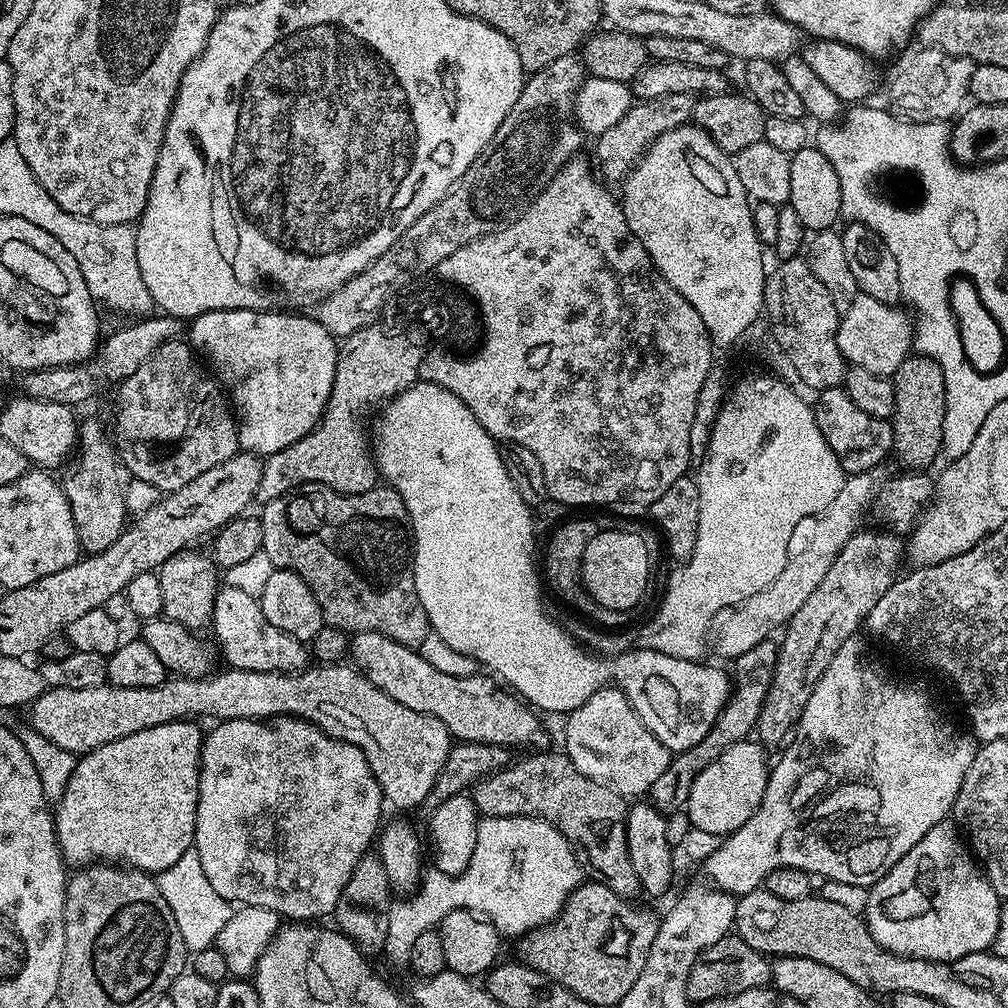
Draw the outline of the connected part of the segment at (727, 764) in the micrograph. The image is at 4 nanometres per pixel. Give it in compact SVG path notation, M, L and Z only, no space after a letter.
M749 738L722 750L722 754L718 754L718 758L714 758L714 762L710 762L698 778L694 778L686 811L697 833L700 831L708 836L723 838L754 818L754 810L758 810L762 794L766 794L770 771L767 755L769 753L755 739Z

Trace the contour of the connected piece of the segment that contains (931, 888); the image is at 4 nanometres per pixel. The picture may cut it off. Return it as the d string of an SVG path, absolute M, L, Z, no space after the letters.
M951 819L938 822L938 826L931 828L926 838L910 849L887 876L867 889L866 896L868 901L862 907L862 915L874 942L899 956L919 960L957 960L966 954L989 951L998 934L1001 898L974 859L961 829Z

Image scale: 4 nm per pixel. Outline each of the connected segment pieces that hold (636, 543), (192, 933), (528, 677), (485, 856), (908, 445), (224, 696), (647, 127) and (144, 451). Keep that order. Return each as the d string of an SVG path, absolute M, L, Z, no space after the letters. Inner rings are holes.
M612 528L609 532L597 531L596 536L590 538L586 554L582 554L582 578L584 588L598 606L631 613L648 592L648 577L646 542L642 542L639 531L623 532L620 528Z
M195 847L188 848L174 866L155 877L162 898L166 898L166 906L170 906L170 914L174 914L174 922L178 922L178 934L182 934L182 942L189 953L213 947L222 931L222 926L230 921L233 905L222 894L214 891L214 886L207 880L206 873L199 860Z
M417 382L409 386L405 392L400 392L392 397L389 403L383 405L380 414L380 425L377 428L375 425L374 428L376 466L383 483L400 493L402 502L406 502L406 510L412 519L414 586L418 590L418 598L426 610L429 629L436 637L442 642L446 642L446 646L450 646L458 654L468 657L477 665L485 664L489 668L485 668L489 673L499 677L519 699L541 713L561 712L561 714L567 714L573 712L578 706L582 706L582 702L586 702L586 698L590 698L590 694L594 694L599 688L607 688L613 684L623 692L624 697L630 702L630 706L638 714L638 718L646 726L646 730L650 730L650 734L654 734L654 738L658 738L658 742L662 742L662 746L666 746L669 752L673 754L685 752L690 750L690 746L698 746L698 742L702 742L702 738L706 738L706 734L710 734L710 726L714 726L718 714L727 706L728 698L732 695L729 673L723 672L720 668L711 668L710 665L704 664L705 662L674 658L670 654L658 654L654 650L646 650L641 647L637 647L636 652L624 652L621 656L610 657L609 660L604 656L595 656L594 653L587 652L558 621L551 620L547 610L544 609L544 600L540 597L542 580L538 575L538 560L537 557L536 560L532 557L536 552L536 528L532 525L533 509L529 508L526 502L522 502L522 494L518 494L518 490L514 490L514 482L510 482L510 474L506 474L506 466L500 457L500 444L493 442L492 435L484 429L482 422L478 422L478 418L474 418L474 414L470 412L470 406L466 406L466 402L462 402L462 398L450 394L450 390L446 390L442 386Z
M485 816L477 826L477 846L464 872L457 876L435 870L423 873L420 886L407 898L400 898L389 907L383 959L392 964L407 965L410 946L422 930L436 928L454 910L474 912L489 920L501 937L523 938L534 928L541 928L560 915L572 891L582 882L582 869L568 840L550 822L529 816Z
M909 354L890 377L896 390L890 417L892 452L908 470L928 470L941 455L942 422L946 418L946 386L942 366L929 356Z
M344 662L309 666L298 672L255 672L234 667L229 667L227 671L217 671L200 679L165 678L158 686L149 688L117 688L107 682L90 690L48 688L30 706L30 728L62 750L83 754L98 746L106 746L106 742L114 742L126 734L138 734L138 730L175 720L200 718L196 716L216 715L217 721L265 722L282 716L297 716L299 720L309 720L311 724L316 724L328 736L335 736L338 740L358 746L358 750L366 754L366 762L370 762L370 770L389 805L393 804L396 808L416 808L427 801L434 786L434 778L438 778L438 770L442 770L442 762L446 762L454 743L452 735L438 718L430 714L418 714L418 710L410 710L410 706L394 702L394 698L378 690L361 672L357 672L355 667Z
M690 93L666 94L653 100L640 100L633 103L632 109L616 125L610 126L600 136L595 137L596 160L598 172L605 181L623 181L631 172L632 167L644 157L644 152L662 134L674 130L678 126L689 123L693 119L693 112L697 97Z
M177 338L158 346L158 350L150 354L142 366L138 366L138 370L120 381L118 391L114 444L118 449L119 463L127 471L129 468L135 479L150 482L150 486L157 488L161 494L182 490L182 486L186 486L186 482L194 482L198 474L206 474L206 470L222 466L226 458L241 451L236 433L238 421L221 385L209 375L197 353L183 339Z

